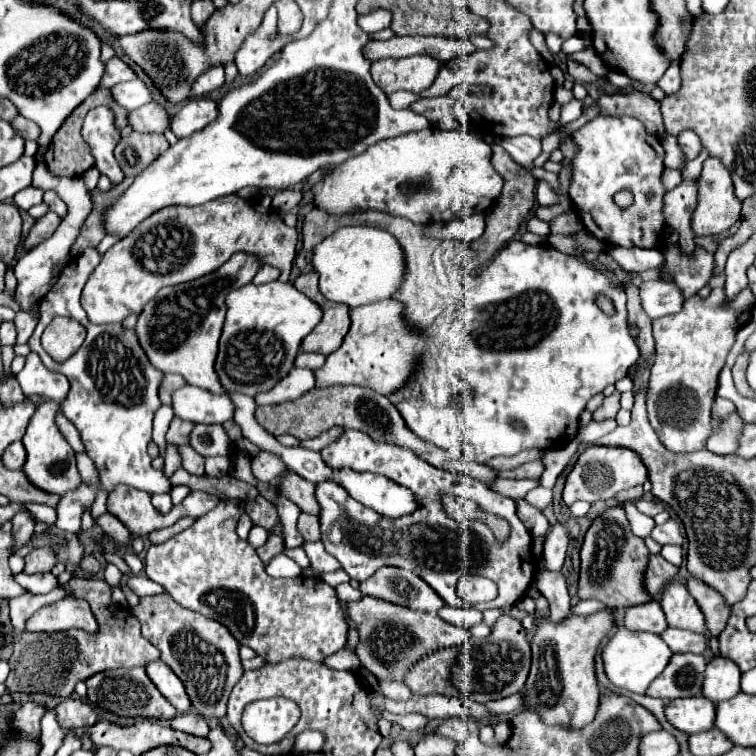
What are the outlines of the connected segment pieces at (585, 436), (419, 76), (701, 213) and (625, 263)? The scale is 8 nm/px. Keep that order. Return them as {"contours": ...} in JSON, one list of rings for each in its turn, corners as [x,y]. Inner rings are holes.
{"contours":[[[[615,419],[604,420],[604,422],[594,422],[594,420],[592,420],[584,430],[578,432],[576,438],[578,438],[582,444],[592,444],[592,442],[596,442],[598,438],[610,434],[617,426]]],[[[408,56],[398,60],[386,58],[372,64],[372,78],[386,94],[398,90],[420,94],[434,82],[440,66],[442,64],[432,56]]],[[[708,158],[704,162],[702,174],[700,174],[700,192],[698,192],[698,206],[694,210],[692,218],[692,228],[698,236],[712,236],[712,234],[722,234],[728,228],[740,220],[740,202],[734,196],[734,186],[732,178],[726,170],[726,166],[718,158]]],[[[608,246],[606,252],[628,272],[644,272],[650,268],[660,268],[664,264],[664,254],[658,248],[642,250],[642,248]]]]}

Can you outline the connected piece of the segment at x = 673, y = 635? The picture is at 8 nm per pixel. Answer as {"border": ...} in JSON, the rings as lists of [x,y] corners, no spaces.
{"border":[[[668,628],[662,634],[662,640],[674,650],[674,652],[692,652],[692,654],[704,654],[708,648],[706,636],[696,634],[690,630],[680,630],[680,628]]]}

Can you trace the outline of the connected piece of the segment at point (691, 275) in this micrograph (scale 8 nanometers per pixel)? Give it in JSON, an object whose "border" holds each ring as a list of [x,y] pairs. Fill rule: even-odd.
{"border":[[[670,244],[662,274],[672,274],[672,282],[680,286],[684,298],[690,298],[707,285],[713,269],[714,256],[702,246],[696,246],[696,254],[692,254],[692,258],[684,258],[684,254],[680,254],[680,244]]]}

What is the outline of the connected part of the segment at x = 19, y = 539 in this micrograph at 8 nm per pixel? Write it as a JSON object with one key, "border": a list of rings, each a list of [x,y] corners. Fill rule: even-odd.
{"border":[[[22,510],[20,514],[16,514],[16,518],[12,518],[12,522],[14,522],[16,546],[20,548],[20,546],[24,546],[24,544],[30,542],[30,536],[32,536],[32,532],[34,532],[36,522],[34,522],[34,518],[30,516],[28,510]]]}

